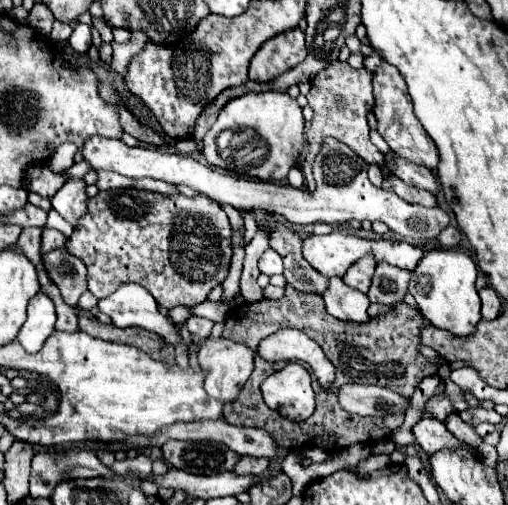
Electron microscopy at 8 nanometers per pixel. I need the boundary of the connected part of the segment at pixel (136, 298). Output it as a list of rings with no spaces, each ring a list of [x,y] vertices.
[[[122,284],[114,294],[98,302],[98,308],[112,318],[112,322],[118,328],[128,326],[142,326],[150,332],[156,332],[168,342],[168,346],[182,344],[186,348],[186,354],[190,356],[194,350],[194,344],[188,344],[176,326],[158,312],[158,304],[154,302],[154,296],[138,284]]]

